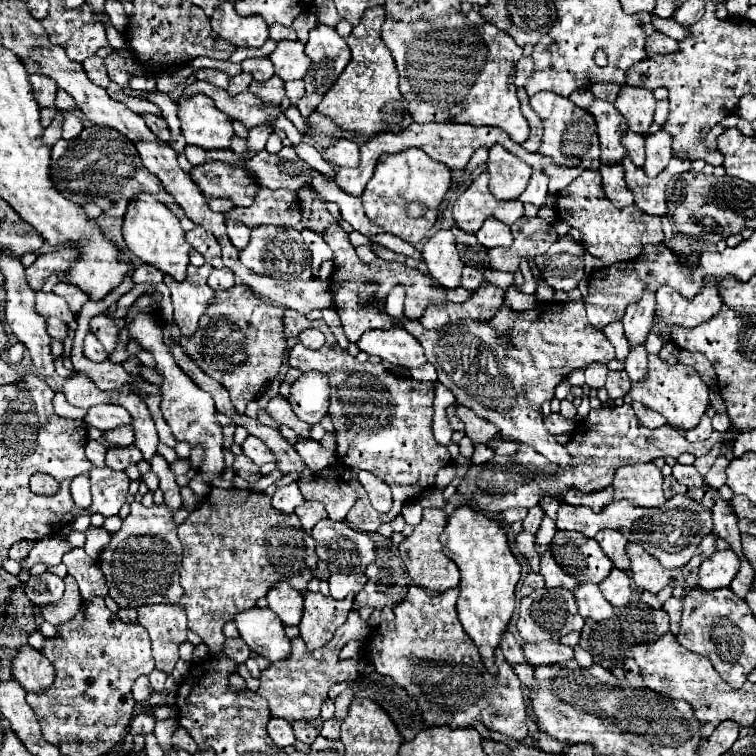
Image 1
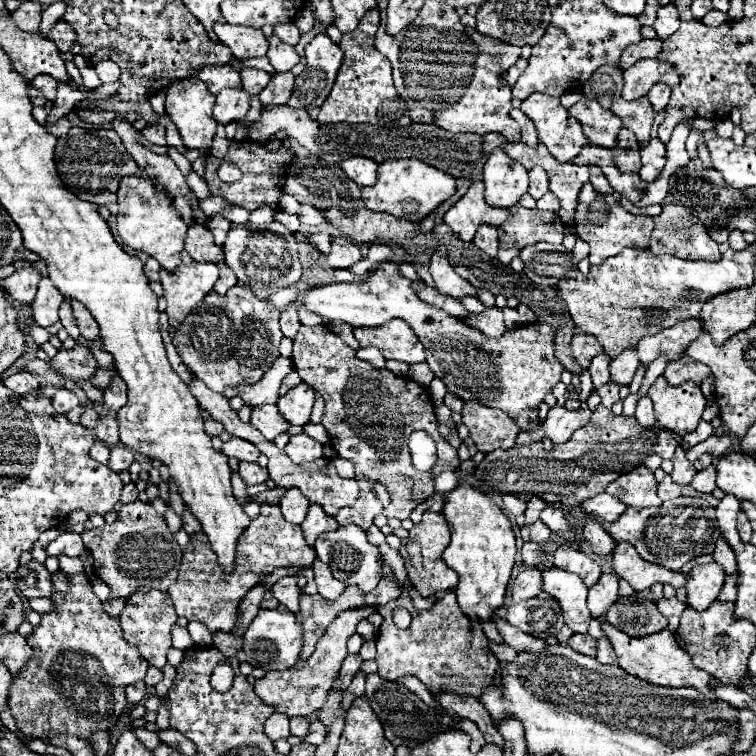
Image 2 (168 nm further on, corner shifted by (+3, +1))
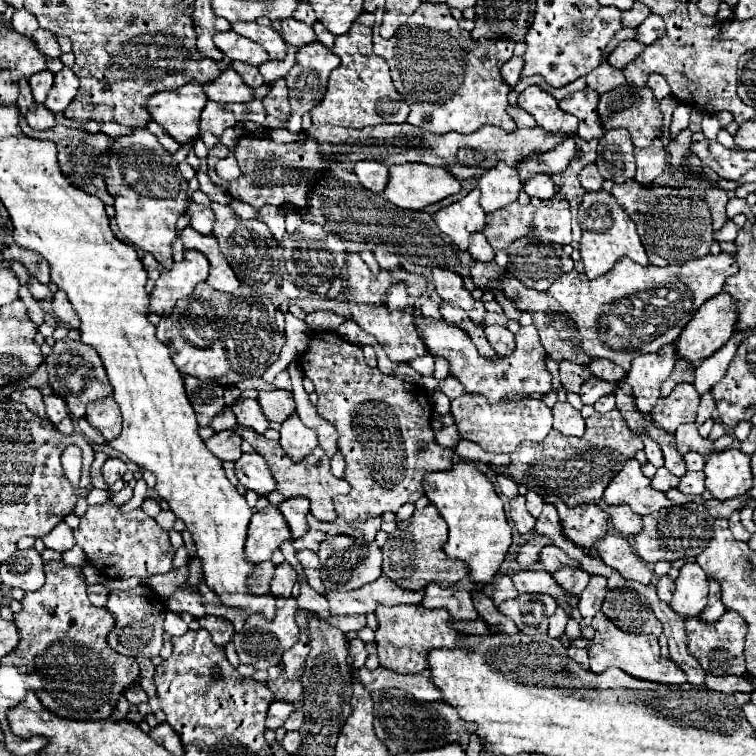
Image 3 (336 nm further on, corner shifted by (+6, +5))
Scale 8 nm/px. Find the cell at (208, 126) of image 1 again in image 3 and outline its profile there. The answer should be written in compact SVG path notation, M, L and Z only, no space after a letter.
M192 81L174 91L160 91L148 99L148 113L152 121L160 123L170 137L180 145L190 143L198 135L200 113L208 97L202 91L202 85Z

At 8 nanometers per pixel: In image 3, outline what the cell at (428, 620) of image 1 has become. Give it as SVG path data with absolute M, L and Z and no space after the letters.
M398 605L376 609L378 629L376 647L378 659L384 667L396 673L420 673L426 669L426 653L436 647L452 647L458 641L458 633L450 625L448 609L426 609L422 605Z

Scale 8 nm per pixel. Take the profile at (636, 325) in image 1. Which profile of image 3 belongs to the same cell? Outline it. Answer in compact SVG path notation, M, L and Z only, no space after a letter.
M584 381L580 389L580 399L584 405L594 405L600 397L614 393L616 387L618 387L616 383L608 383L608 381Z

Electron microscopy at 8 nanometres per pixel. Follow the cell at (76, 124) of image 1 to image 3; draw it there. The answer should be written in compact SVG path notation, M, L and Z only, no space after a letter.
M34 103L32 109L28 109L26 113L26 123L32 127L32 129L50 129L54 127L54 113L50 109L46 109L44 105L38 105Z

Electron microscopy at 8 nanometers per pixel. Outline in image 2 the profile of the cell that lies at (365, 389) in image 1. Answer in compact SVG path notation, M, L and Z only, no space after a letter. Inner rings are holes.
M301 325L293 339L291 359L299 377L315 387L325 399L325 415L321 425L329 431L335 453L355 465L355 479L361 493L357 503L343 507L335 515L341 527L355 523L361 529L369 529L375 515L379 513L397 517L401 521L407 519L411 511L435 491L433 475L441 471L453 471L459 465L457 451L441 437L437 429L431 397L419 383L407 377L397 377L389 369L377 369L369 361L357 359L355 351L323 325ZM417 429L425 431L437 445L437 463L433 471L417 471L411 463L407 439ZM373 481L379 481L389 489L391 503L387 507L381 507L373 497Z

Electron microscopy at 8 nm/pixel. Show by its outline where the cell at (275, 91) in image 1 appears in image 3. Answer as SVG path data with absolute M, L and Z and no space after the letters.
M278 79L270 87L270 93L262 99L262 103L264 103L268 115L272 115L276 119L282 119L282 121L288 121L288 117L290 117L290 101L288 101L286 81Z

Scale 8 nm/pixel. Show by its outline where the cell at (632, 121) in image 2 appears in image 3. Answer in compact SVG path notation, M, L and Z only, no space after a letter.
M624 83L608 93L602 93L598 103L598 113L600 113L600 123L604 125L604 131L620 129L620 127L630 131L634 147L648 147L650 141L662 135L662 111L648 85L636 87L636 85Z

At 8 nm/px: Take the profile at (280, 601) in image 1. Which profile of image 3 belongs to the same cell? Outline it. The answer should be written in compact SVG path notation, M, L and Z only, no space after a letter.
M284 561L282 565L276 567L276 573L272 577L272 583L270 583L272 595L274 597L290 597L290 591L296 581L298 581L296 571L292 569L292 565L288 561Z

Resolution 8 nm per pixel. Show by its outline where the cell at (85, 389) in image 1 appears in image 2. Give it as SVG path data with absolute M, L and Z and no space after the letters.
M57 389L55 397L53 397L53 407L55 407L57 413L67 413L67 411L71 411L77 405L79 405L79 397L73 391Z

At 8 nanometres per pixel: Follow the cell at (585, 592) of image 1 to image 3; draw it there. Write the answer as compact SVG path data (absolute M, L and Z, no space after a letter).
M518 571L512 575L512 583L518 593L548 593L552 597L564 597L572 609L578 605L578 597L568 597L564 591L552 581L552 575L546 571Z

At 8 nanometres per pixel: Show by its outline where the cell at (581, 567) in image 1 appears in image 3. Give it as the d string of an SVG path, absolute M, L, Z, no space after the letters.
M562 567L562 569L556 571L552 577L554 577L554 581L564 589L564 593L574 595L574 597L578 597L578 595L586 589L586 585L588 585L588 581L590 581L590 575L588 575L586 571L582 571L582 569L572 569L572 567Z

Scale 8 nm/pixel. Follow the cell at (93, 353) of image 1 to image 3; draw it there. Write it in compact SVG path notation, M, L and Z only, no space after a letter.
M70 337L56 341L50 355L46 357L46 369L50 375L50 387L54 395L64 399L72 419L84 417L88 403L112 395L112 385L108 383L102 359L90 345L84 345L82 341L76 341Z

